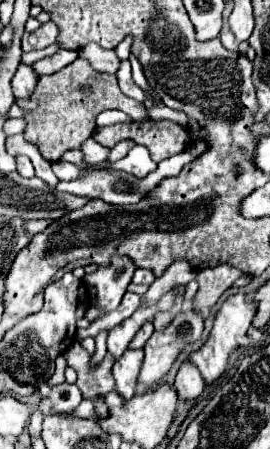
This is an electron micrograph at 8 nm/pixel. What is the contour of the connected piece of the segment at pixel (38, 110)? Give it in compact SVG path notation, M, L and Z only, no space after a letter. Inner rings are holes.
M78 57L74 63L66 65L58 73L40 77L36 91L28 99L18 99L16 105L28 109L24 137L38 145L42 157L50 163L60 161L60 157L70 149L80 149L82 143L94 133L96 115L104 109L120 109L132 117L132 121L148 119L144 103L126 97L116 85L116 75L96 71L86 59Z

